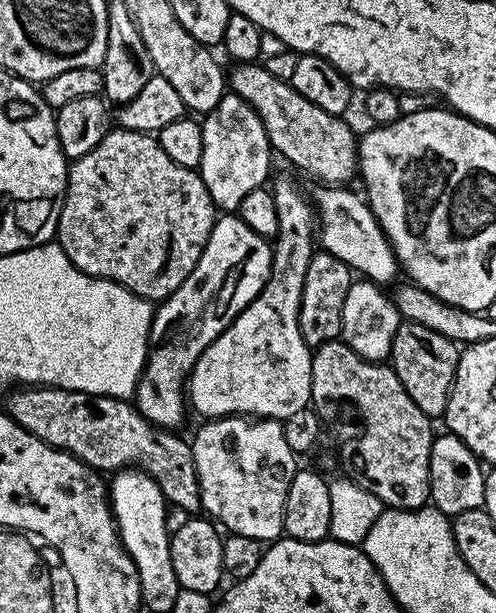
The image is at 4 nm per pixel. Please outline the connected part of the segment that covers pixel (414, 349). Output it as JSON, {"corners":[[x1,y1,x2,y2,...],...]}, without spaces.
{"corners":[[403,321,392,340,389,365,394,367,400,384,404,384,404,392,412,396,416,408,420,408,420,412,424,412,431,420,441,419,446,413,459,353,455,342,440,336,440,332,432,332,432,328,424,328,424,324,415,322]]}

